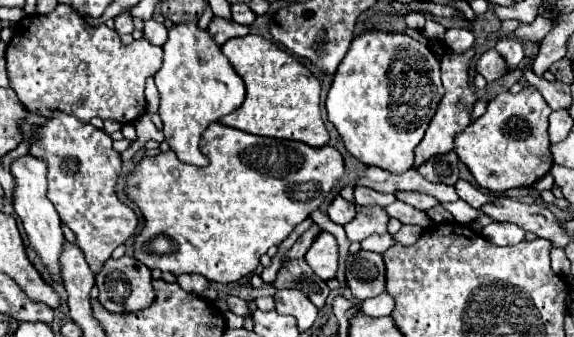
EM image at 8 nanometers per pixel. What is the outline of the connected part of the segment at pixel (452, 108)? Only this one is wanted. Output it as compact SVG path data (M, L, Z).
M406 28L404 30L408 36L420 40L420 42L426 42L430 46L430 50L442 60L442 84L446 88L446 94L434 114L434 118L430 120L430 126L422 138L422 142L418 144L416 148L416 160L414 160L414 168L422 166L426 160L438 156L438 154L444 154L444 152L450 152L454 150L454 138L458 132L462 132L468 124L470 124L470 112L472 112L472 106L476 102L476 96L474 96L474 90L472 90L472 84L468 80L468 66L470 66L470 60L472 60L472 50L468 50L466 54L454 54L450 52L444 42L428 42L424 38L424 34L420 30L412 30L412 28Z

